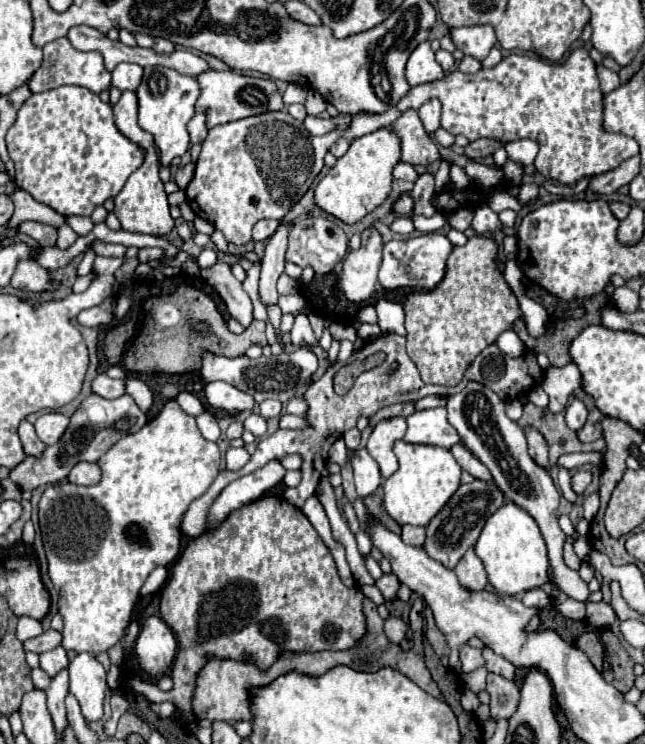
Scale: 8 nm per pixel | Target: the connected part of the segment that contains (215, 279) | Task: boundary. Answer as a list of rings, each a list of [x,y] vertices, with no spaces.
[[[218,261],[216,265],[212,265],[208,269],[200,269],[200,275],[208,285],[212,285],[220,293],[220,297],[224,299],[224,303],[228,307],[228,313],[242,327],[248,327],[254,321],[252,301],[246,295],[246,291],[242,289],[242,283],[232,275],[228,263]]]

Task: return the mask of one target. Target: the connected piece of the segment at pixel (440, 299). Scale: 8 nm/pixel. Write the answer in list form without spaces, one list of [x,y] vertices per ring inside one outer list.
[[[474,235],[462,247],[454,247],[448,261],[444,279],[430,291],[416,291],[408,295],[404,303],[406,313],[406,339],[408,339],[408,355],[416,363],[424,383],[436,383],[446,387],[456,387],[462,381],[464,371],[468,365],[484,351],[484,347],[496,343],[498,335],[512,329],[514,321],[522,319],[522,311],[518,305],[516,295],[510,291],[508,283],[504,281],[502,271],[496,263],[498,257],[498,243],[492,237]]]

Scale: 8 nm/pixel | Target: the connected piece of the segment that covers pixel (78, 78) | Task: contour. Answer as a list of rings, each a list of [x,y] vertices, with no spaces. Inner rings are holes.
[[[66,37],[46,43],[42,47],[42,51],[44,51],[44,63],[34,71],[34,75],[28,83],[32,93],[42,93],[42,91],[62,87],[62,85],[80,85],[80,87],[86,87],[92,93],[100,95],[100,91],[110,87],[108,85],[110,73],[104,69],[104,61],[102,61],[100,53],[80,53],[70,45],[70,41]]]

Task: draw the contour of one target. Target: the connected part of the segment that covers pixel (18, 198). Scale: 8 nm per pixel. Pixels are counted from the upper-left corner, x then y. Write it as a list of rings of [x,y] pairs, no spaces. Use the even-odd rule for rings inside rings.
[[[22,189],[14,191],[12,201],[14,201],[14,205],[16,205],[16,211],[14,211],[14,215],[12,215],[10,223],[8,223],[12,229],[16,229],[22,221],[38,221],[38,223],[48,223],[48,225],[52,225],[52,227],[60,227],[60,225],[64,225],[64,221],[66,221],[60,213],[52,211],[52,209],[46,207],[46,205],[40,205],[38,201],[32,199],[30,193],[26,193],[26,191],[22,191]]]

